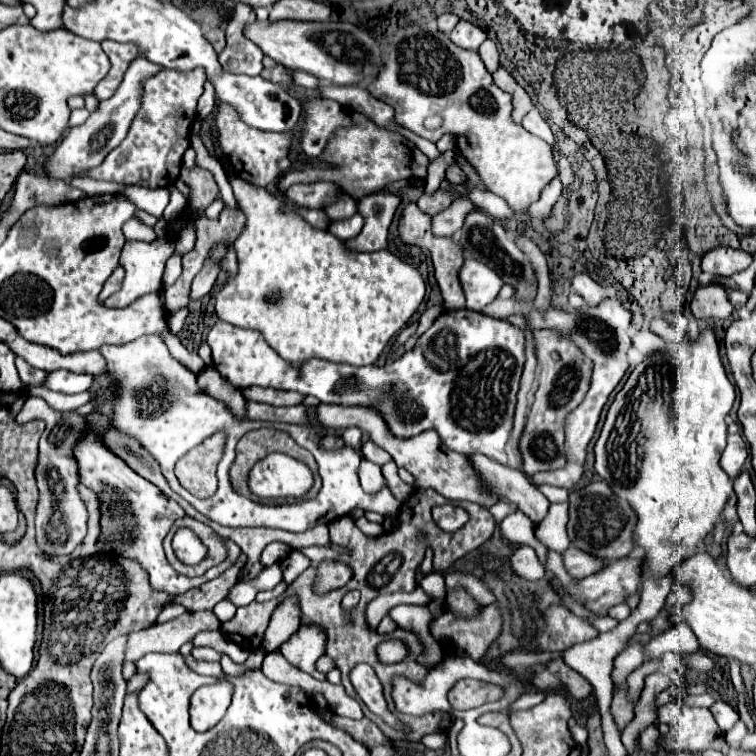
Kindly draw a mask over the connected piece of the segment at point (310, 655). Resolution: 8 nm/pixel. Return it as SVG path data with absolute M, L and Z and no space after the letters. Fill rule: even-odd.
M305 625L305 627L299 627L279 647L279 651L295 667L307 673L315 673L315 661L323 655L323 643L325 643L323 629L317 625Z

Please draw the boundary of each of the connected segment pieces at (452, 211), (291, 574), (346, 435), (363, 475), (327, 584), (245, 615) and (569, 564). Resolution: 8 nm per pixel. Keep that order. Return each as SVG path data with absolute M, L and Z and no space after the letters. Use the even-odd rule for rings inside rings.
M457 197L447 211L443 211L441 215L433 215L433 233L455 237L457 231L463 227L465 215L469 211L473 211L473 203L465 197Z
M293 551L279 565L283 571L283 581L289 585L295 577L299 577L311 565L311 562L301 551Z
M350 427L344 430L340 437L345 444L357 450L359 452L359 455L361 455L361 459L363 459L363 453L360 451L362 431L359 428Z
M367 459L359 467L359 479L361 479L363 489L367 493L371 493L371 495L379 493L381 487L383 487L383 483L385 483L385 479L381 475L381 467L375 465L375 463L371 463L371 461L367 461Z
M325 561L319 567L317 591L327 593L331 589L339 589L349 581L349 577L351 577L351 571L341 561Z
M279 599L267 601L267 603L249 603L245 607L237 607L237 613L233 619L223 623L221 631L237 645L255 650L263 639L263 631L267 629L267 623L271 619L271 613L279 605Z
M567 547L563 553L563 565L567 569L567 573L575 579L583 579L587 575L593 575L595 571L599 571L605 563L595 559L593 555L587 555L583 551L577 551L577 547Z

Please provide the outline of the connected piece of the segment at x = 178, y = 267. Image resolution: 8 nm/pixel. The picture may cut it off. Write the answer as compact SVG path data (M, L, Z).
M174 255L169 258L163 273L163 287L172 285L182 273L182 256Z

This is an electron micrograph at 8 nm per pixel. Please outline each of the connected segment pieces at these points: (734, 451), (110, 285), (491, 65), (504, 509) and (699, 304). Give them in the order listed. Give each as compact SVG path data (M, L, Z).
M729 435L727 439L727 447L723 451L723 457L721 457L721 467L723 471L735 479L741 469L743 469L743 463L747 461L749 457L749 451L747 451L747 443L743 441L741 435Z
M117 267L115 271L113 271L113 275L107 279L107 283L105 283L105 287L103 287L103 291L101 291L101 301L105 301L109 295L113 295L119 287L121 287L121 281L123 281L123 269L121 267Z
M491 39L483 41L483 45L479 47L479 55L481 55L481 61L485 63L489 73L493 73L499 67L499 51Z
M499 501L499 503L495 503L495 505L489 507L489 511L491 511L491 515L493 515L493 519L497 523L501 523L509 515L509 511L515 511L515 509L517 509L517 505L507 503L507 501Z
M707 285L695 291L691 301L691 313L695 319L727 319L733 307L721 285Z

